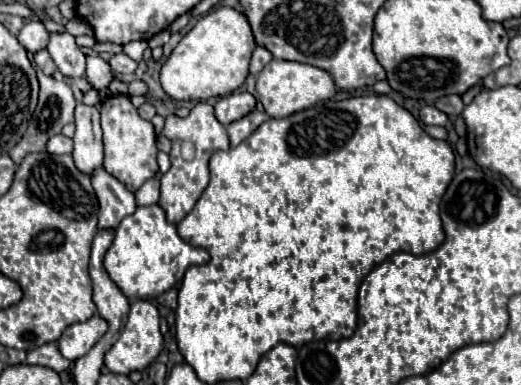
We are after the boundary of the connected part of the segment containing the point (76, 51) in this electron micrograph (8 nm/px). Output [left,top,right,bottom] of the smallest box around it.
[47,32,85,78]

